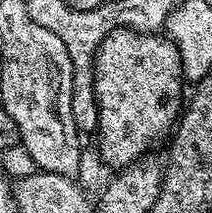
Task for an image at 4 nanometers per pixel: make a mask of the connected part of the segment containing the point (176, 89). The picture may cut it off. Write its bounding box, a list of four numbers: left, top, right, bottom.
[93,28,183,168]

